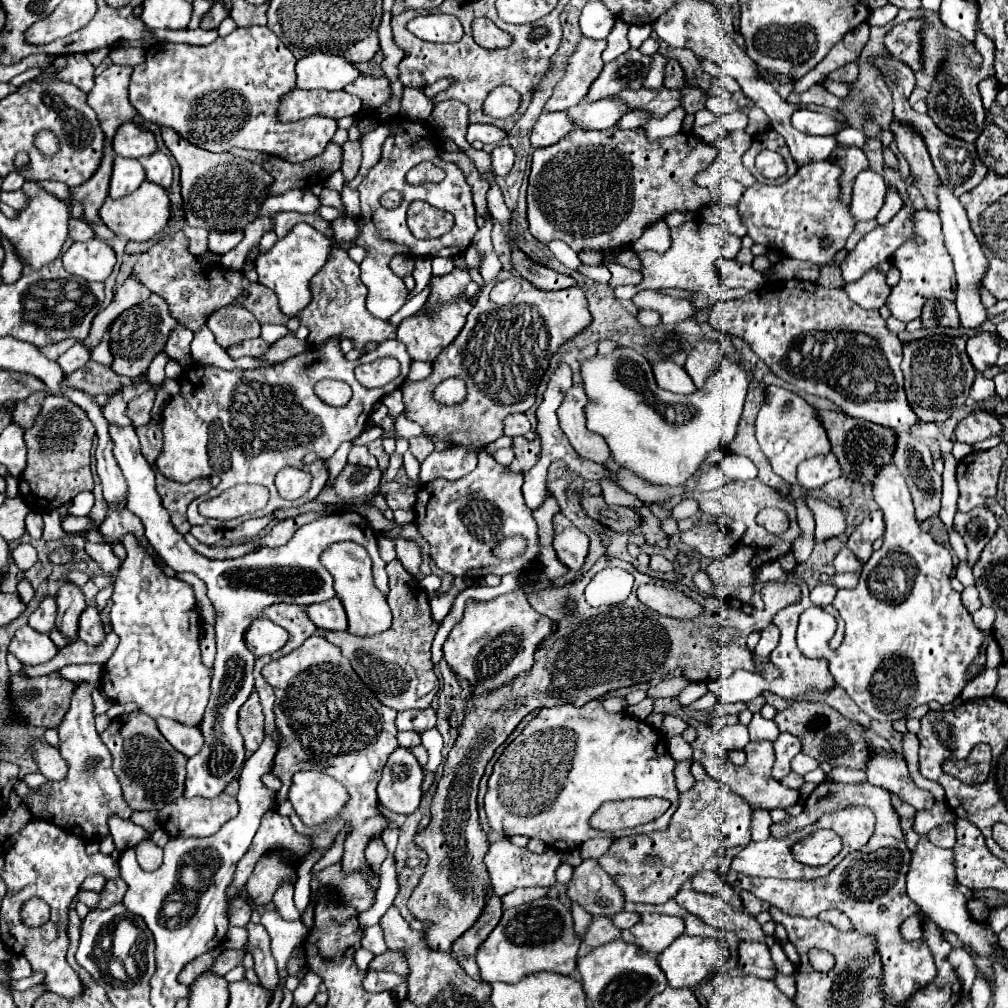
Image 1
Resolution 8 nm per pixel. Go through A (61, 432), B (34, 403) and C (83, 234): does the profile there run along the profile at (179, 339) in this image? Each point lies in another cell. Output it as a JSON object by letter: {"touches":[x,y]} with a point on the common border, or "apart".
{"A":"apart","B":"apart","C":"apart"}

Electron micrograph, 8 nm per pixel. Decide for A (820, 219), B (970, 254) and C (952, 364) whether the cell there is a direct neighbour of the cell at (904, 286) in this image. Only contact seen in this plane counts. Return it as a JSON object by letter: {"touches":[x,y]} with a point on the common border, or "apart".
{"A":"apart","B":{"touches":[949,254]},"C":"apart"}

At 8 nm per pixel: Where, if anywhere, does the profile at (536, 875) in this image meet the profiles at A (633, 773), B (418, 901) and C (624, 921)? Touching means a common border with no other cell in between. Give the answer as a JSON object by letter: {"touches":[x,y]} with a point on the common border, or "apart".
{"A":{"touches":[555,849]},"B":{"touches":[486,867]},"C":"apart"}

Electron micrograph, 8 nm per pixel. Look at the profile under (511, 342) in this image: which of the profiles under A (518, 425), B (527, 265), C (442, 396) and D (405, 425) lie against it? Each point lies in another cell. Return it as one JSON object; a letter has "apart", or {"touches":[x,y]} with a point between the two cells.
{"A":{"touches":[506,417]},"B":{"touches":[546,289]},"C":{"touches":[442,381]},"D":{"touches":[418,425]}}

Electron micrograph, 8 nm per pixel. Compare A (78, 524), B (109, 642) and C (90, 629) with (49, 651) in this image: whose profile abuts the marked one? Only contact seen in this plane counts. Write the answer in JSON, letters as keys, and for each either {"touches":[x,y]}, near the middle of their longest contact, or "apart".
{"A":"apart","B":{"touches":[42,663]},"C":"apart"}

